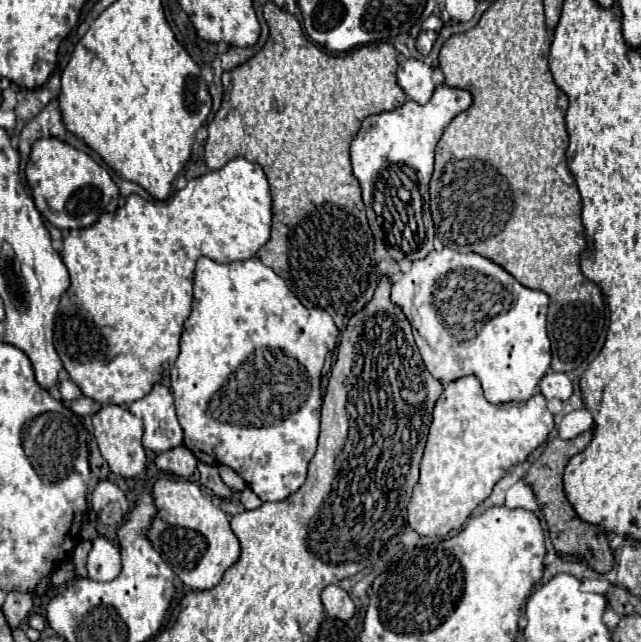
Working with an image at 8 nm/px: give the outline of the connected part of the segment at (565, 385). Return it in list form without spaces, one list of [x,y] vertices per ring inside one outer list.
[[[550,372],[540,382],[540,392],[550,398],[568,400],[573,394],[572,379],[568,373]]]

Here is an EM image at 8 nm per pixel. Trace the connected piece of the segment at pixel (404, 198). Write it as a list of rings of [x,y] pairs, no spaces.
[[[440,84],[428,104],[408,100],[404,106],[368,116],[350,146],[352,170],[360,180],[368,224],[376,240],[382,240],[394,260],[420,260],[432,250],[434,224],[426,186],[432,178],[434,148],[450,120],[468,110],[472,94],[462,88]]]

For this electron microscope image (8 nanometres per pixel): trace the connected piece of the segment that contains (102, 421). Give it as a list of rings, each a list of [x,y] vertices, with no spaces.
[[[114,404],[102,406],[92,416],[92,424],[94,424],[94,436],[98,440],[100,452],[114,474],[132,478],[132,476],[138,476],[146,468],[146,454],[142,448],[142,420],[130,414],[126,406],[114,406]]]

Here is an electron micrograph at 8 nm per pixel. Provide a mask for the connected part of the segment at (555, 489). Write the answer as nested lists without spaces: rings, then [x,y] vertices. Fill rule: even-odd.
[[[594,428],[582,432],[580,436],[572,438],[572,440],[562,440],[562,438],[554,438],[548,442],[546,450],[540,454],[540,458],[530,466],[528,470],[528,476],[526,476],[526,482],[534,488],[534,494],[536,494],[536,500],[544,512],[544,518],[546,518],[546,524],[548,524],[548,532],[550,532],[550,538],[552,538],[552,544],[554,548],[558,550],[558,554],[562,556],[568,556],[568,554],[578,554],[580,558],[586,558],[588,564],[604,574],[608,570],[612,570],[614,566],[614,550],[610,548],[608,544],[608,534],[602,532],[600,526],[596,524],[588,524],[580,518],[576,518],[576,510],[572,508],[572,504],[568,502],[566,498],[566,492],[564,492],[564,482],[562,482],[562,476],[564,476],[564,468],[566,464],[570,462],[572,456],[576,456],[578,452],[582,452],[590,440],[592,440],[592,434],[594,434]]]

